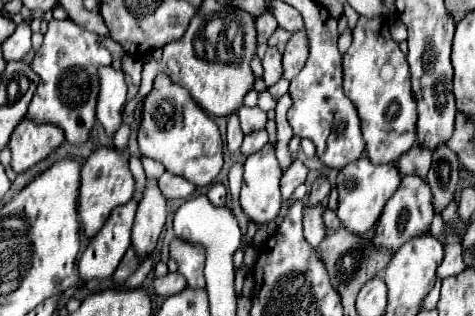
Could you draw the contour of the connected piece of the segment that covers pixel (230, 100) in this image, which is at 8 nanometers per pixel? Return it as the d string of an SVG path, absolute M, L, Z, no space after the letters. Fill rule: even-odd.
M196 16L192 18L190 26L186 28L184 36L178 38L176 42L170 42L168 46L164 46L164 56L160 62L146 62L144 64L144 72L142 72L142 86L140 86L136 97L129 101L125 106L125 114L130 115L135 111L138 101L146 97L148 90L152 90L152 82L158 74L158 70L166 70L166 74L180 86L184 86L192 98L212 116L230 116L234 114L240 106L244 106L244 96L254 88L254 74L250 68L250 62L256 54L256 44L254 40L244 40L244 48L242 48L242 62L236 66L230 64L218 64L218 62L208 62L206 58L200 58L200 54L196 54L194 50L194 40L196 40Z

